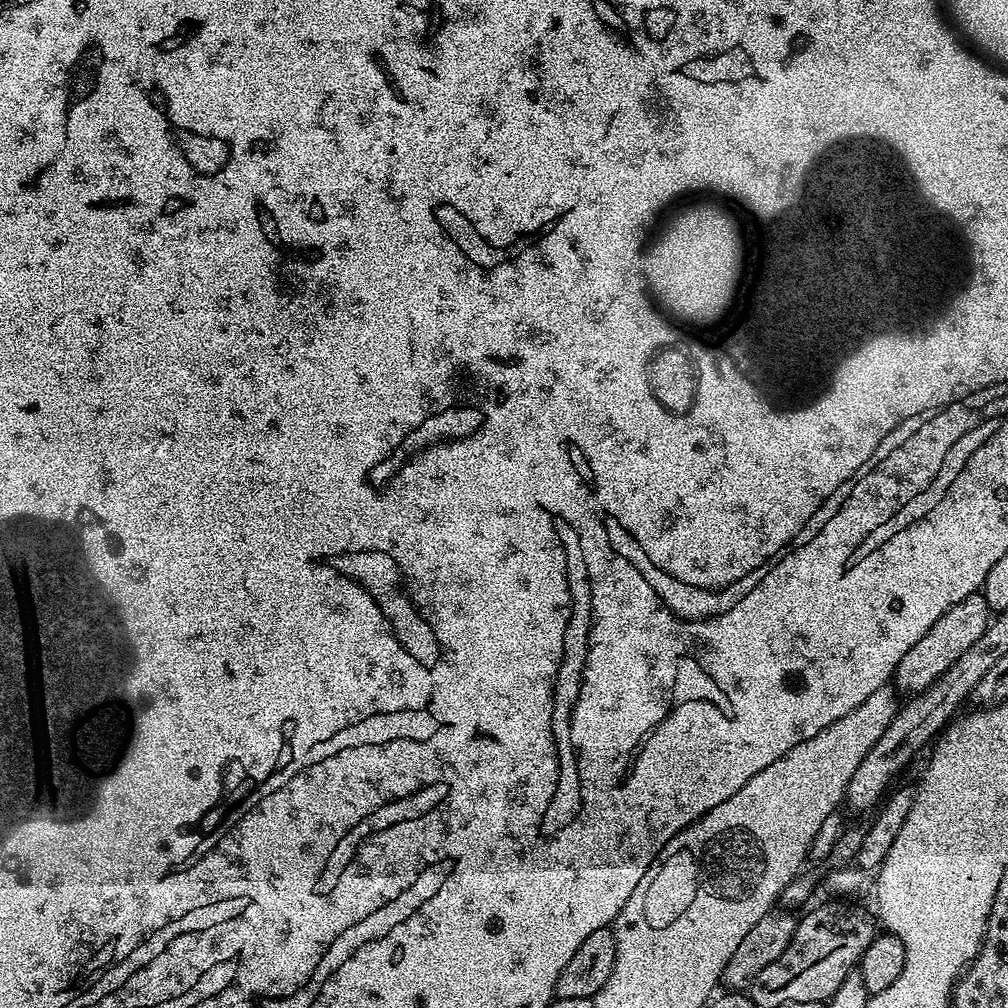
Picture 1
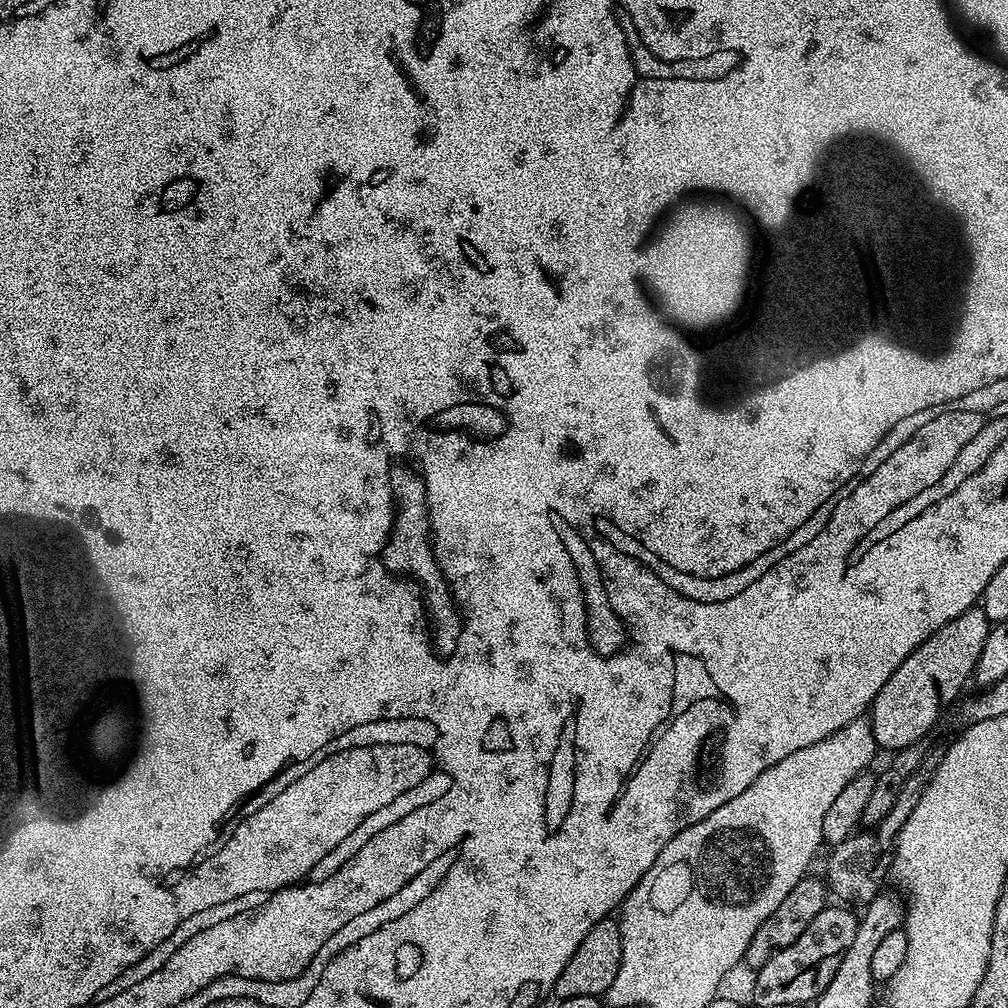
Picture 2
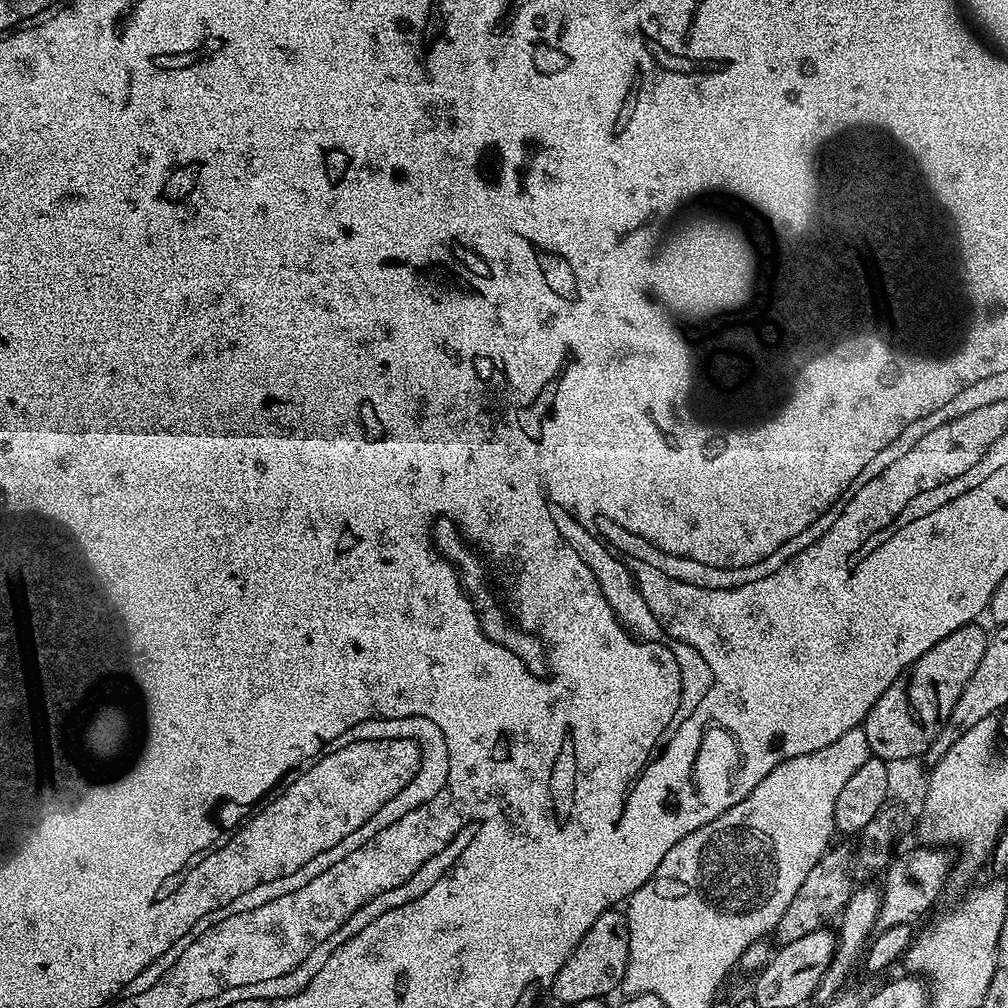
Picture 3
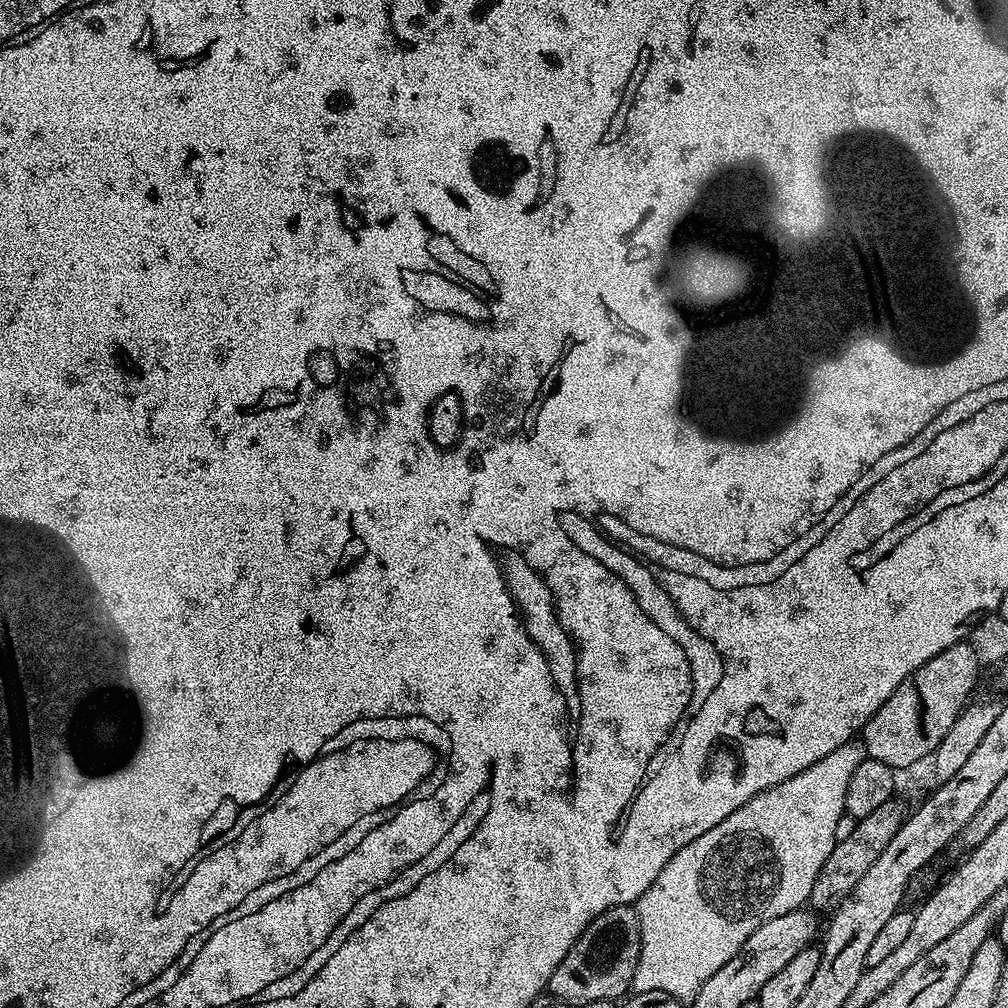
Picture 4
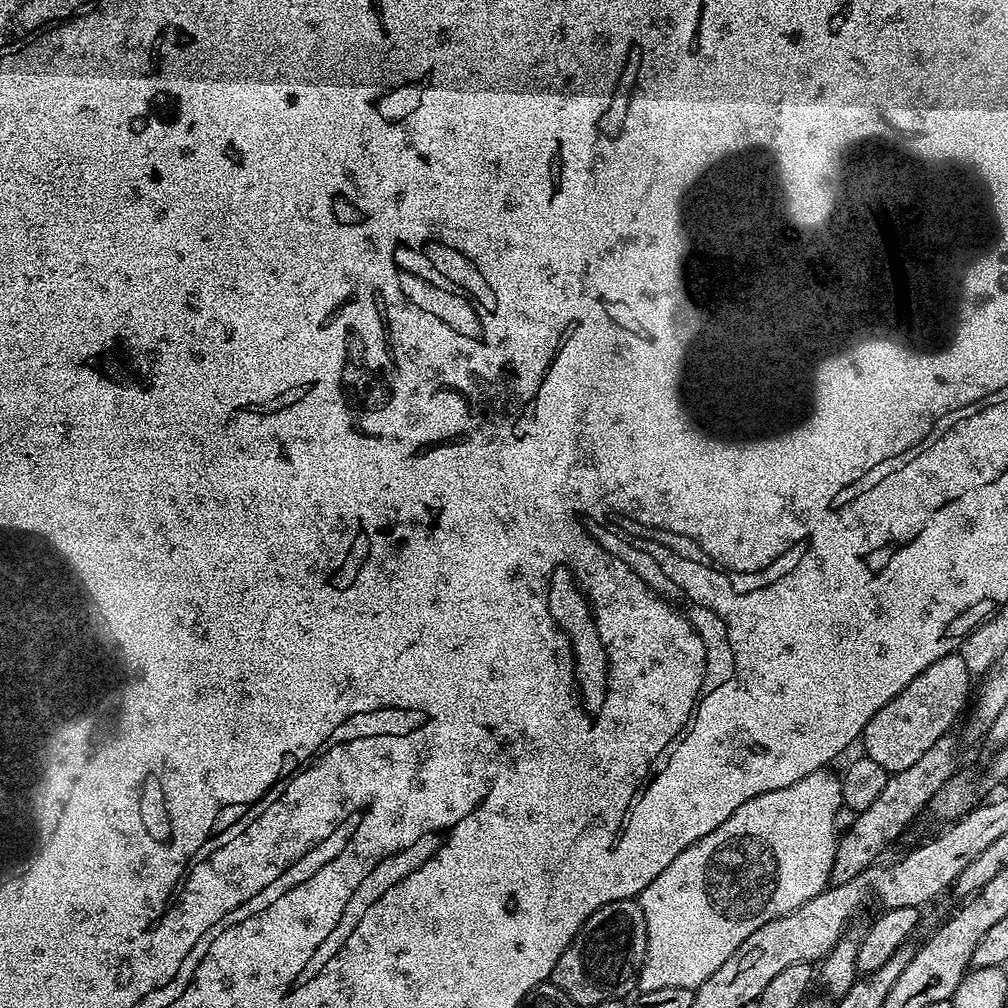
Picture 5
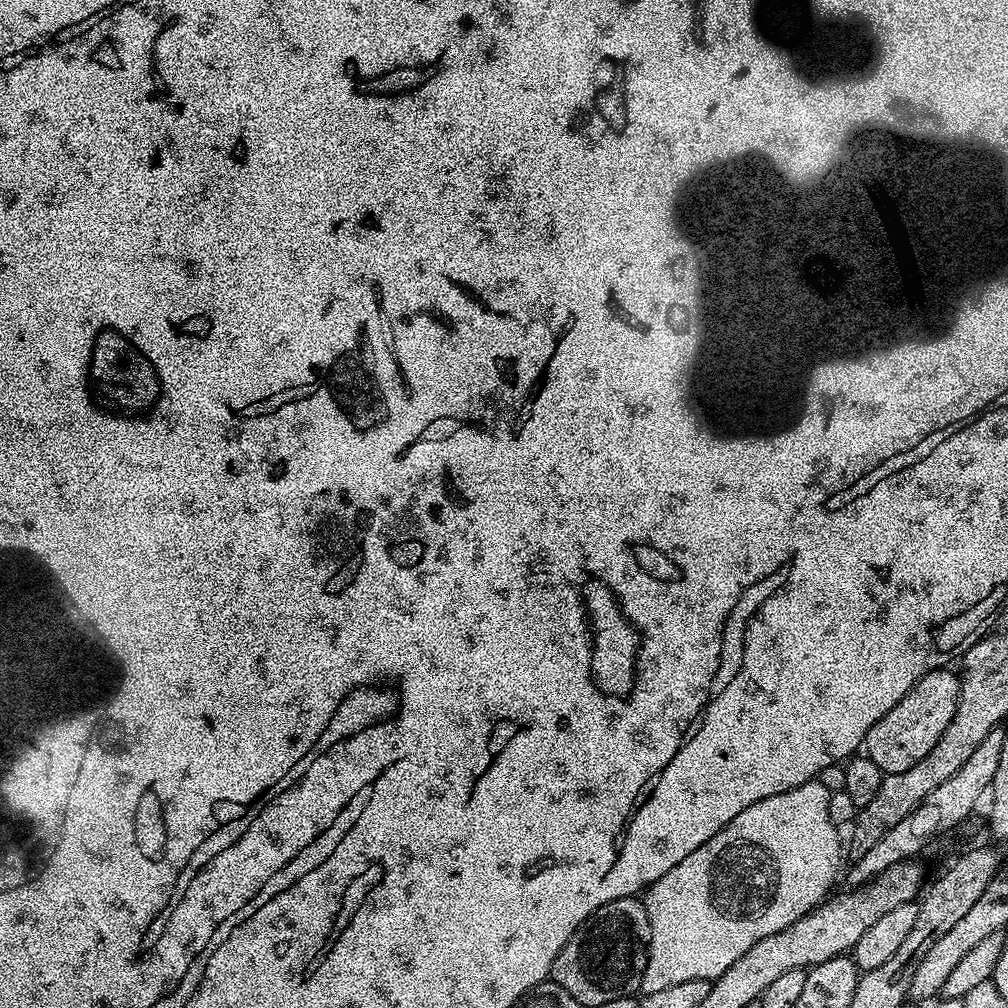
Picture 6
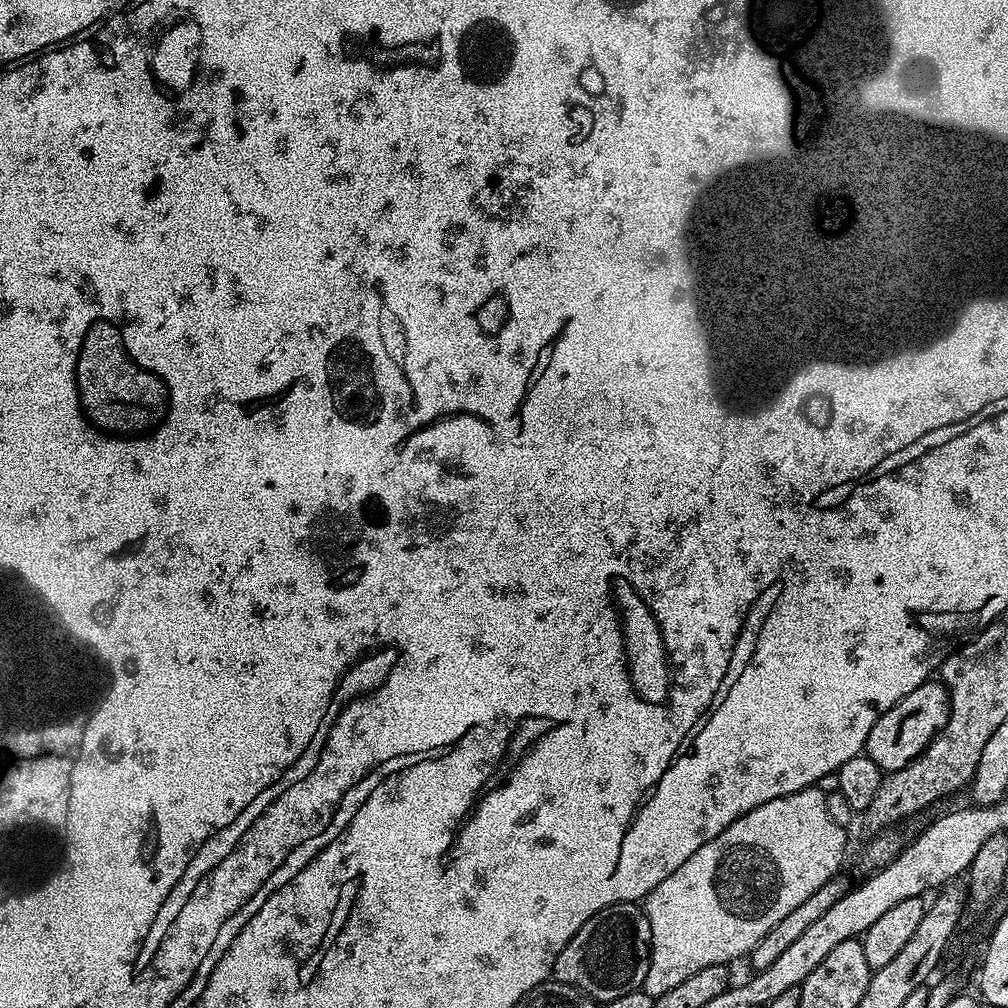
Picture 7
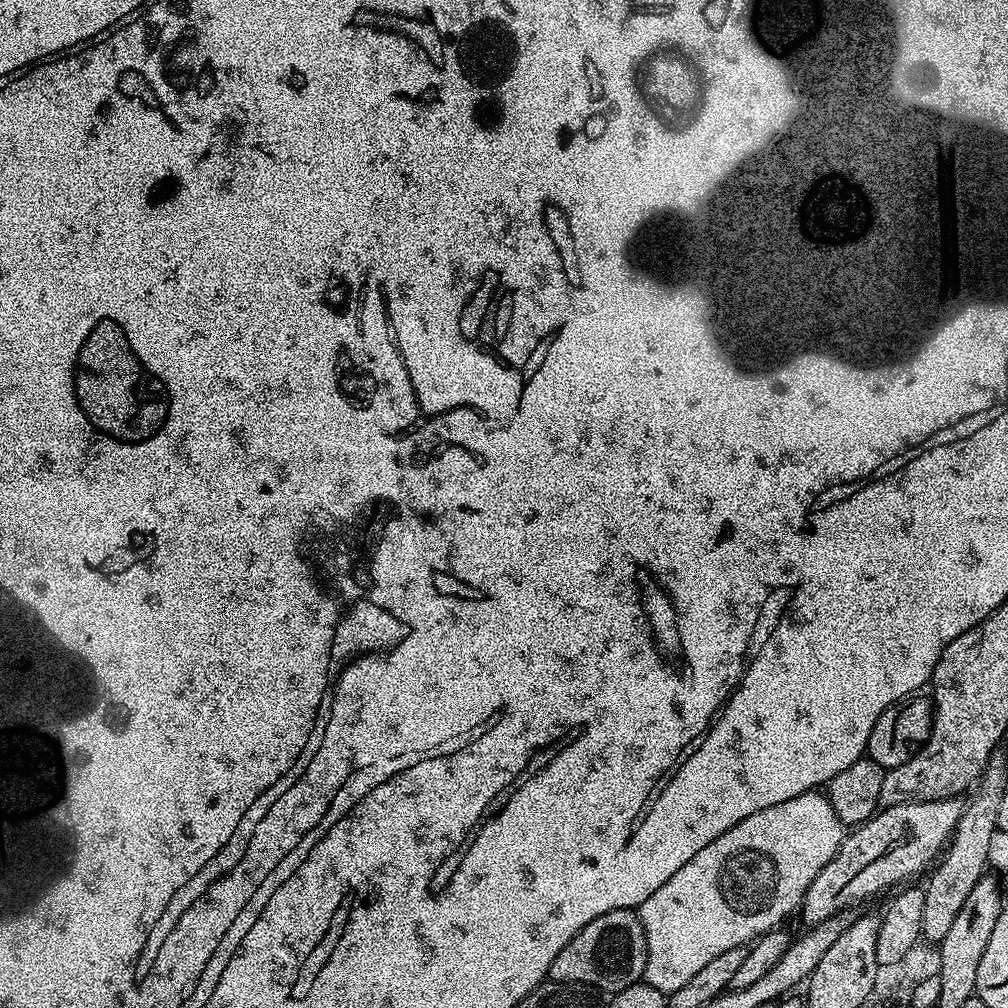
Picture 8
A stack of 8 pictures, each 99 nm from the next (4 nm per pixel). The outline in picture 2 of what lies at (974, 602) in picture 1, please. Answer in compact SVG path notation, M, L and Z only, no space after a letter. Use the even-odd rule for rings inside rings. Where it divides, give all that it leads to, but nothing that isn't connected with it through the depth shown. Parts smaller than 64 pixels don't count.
M977 606L966 610L958 614L958 618L946 622L946 626L934 630L934 634L930 634L930 638L926 638L926 642L915 648L910 658L886 678L886 686L878 690L870 709L877 749L899 750L929 735L927 732L935 726L944 707L961 695L959 692L967 680L973 679L989 631L990 621L983 608Z

